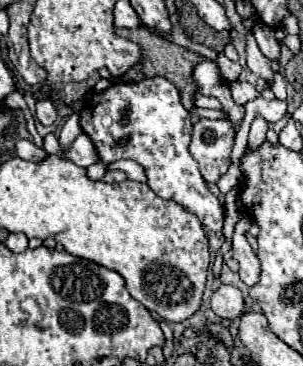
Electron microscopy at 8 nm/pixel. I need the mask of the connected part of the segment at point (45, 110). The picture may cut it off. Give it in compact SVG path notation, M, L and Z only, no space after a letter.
M41 99L37 101L37 119L43 123L43 125L51 125L57 117L57 109L53 107L53 103L49 99Z

